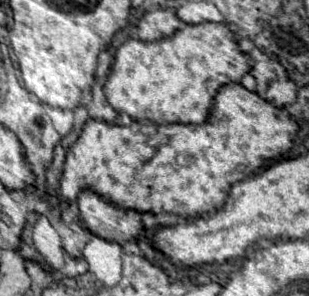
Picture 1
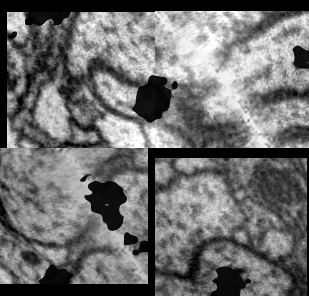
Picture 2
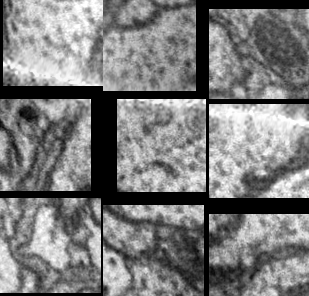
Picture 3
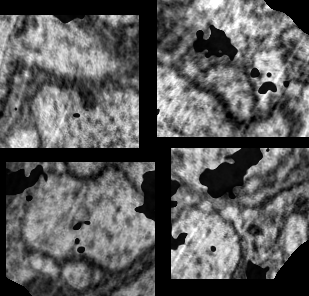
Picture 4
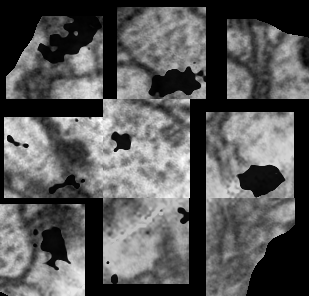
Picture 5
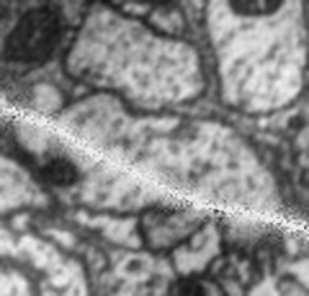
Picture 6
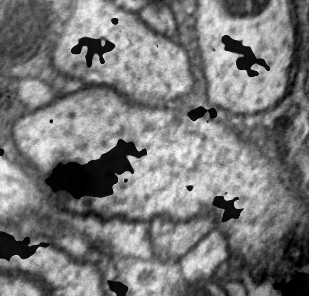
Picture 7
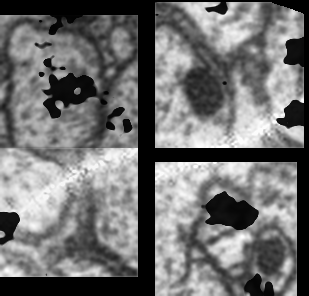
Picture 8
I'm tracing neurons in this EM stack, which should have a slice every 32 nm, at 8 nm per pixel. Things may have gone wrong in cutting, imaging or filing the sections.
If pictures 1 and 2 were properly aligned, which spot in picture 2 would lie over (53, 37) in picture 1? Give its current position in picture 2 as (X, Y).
(38, 180)

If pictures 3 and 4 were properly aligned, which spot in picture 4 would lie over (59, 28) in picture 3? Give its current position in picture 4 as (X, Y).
(183, 262)

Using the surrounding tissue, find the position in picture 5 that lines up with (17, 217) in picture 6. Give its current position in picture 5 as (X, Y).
(19, 177)

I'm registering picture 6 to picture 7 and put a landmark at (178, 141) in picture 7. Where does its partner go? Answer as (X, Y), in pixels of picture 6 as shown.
(186, 147)

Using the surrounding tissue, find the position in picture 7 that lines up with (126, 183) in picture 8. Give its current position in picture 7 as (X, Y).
(217, 160)

